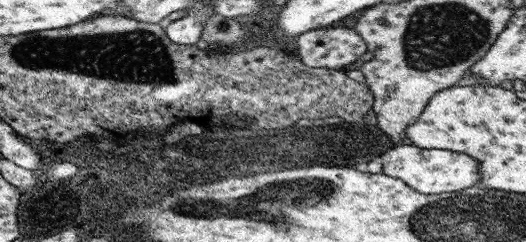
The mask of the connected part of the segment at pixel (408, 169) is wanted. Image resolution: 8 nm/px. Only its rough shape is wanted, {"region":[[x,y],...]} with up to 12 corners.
{"region":[[402,142],[382,172],[427,195],[479,185],[467,153]]}

